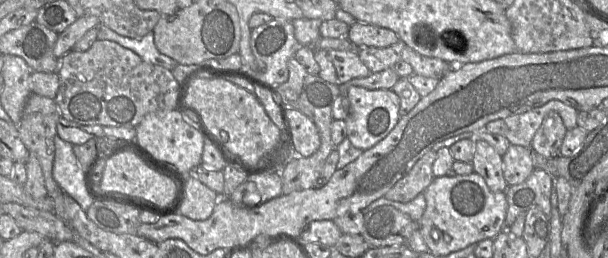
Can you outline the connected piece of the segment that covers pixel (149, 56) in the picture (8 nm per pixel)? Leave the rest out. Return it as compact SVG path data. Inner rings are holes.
M103 24L101 25L100 30L105 34L105 40L115 42L120 46L131 50L146 63L163 67L171 72L177 65L173 59L158 52L154 44L152 32L140 39L131 39L118 35Z

